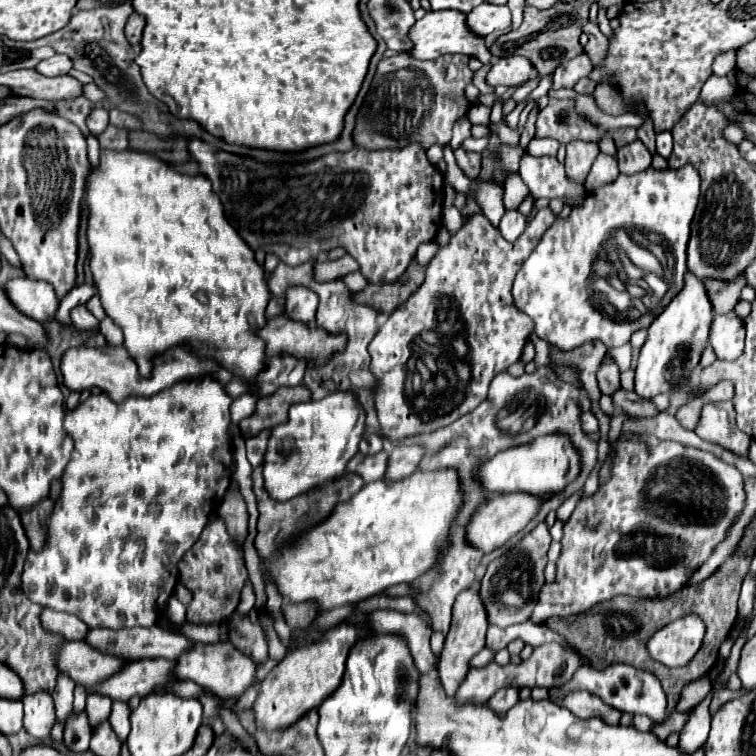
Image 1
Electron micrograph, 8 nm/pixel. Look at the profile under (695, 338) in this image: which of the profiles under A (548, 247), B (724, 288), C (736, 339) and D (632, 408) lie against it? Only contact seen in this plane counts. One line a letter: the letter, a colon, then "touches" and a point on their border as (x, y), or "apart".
A: touches (652, 321)
B: touches (707, 297)
C: touches (709, 329)
D: touches (641, 397)

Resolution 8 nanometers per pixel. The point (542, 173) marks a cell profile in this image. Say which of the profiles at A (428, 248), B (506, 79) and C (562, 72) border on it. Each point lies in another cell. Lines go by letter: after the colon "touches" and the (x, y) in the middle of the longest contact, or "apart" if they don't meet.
A: apart
B: apart
C: apart

